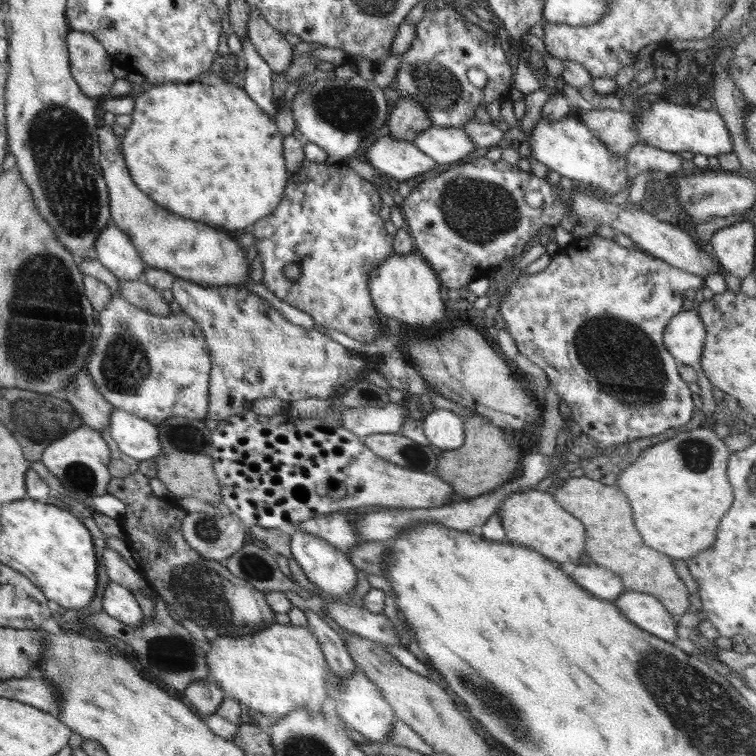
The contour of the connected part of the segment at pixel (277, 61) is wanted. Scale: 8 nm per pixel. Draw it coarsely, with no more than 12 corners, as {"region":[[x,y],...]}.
{"region":[[252,5],[247,37],[275,73],[296,58],[284,34]]}

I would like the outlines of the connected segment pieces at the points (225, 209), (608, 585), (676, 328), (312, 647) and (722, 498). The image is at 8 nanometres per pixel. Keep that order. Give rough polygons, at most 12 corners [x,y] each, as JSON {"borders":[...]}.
{"borders":[[[239,55],[134,98],[121,141],[160,206],[237,232],[288,182]],[[596,564],[569,571],[588,593],[614,601],[627,592],[616,574]],[[696,309],[666,325],[664,348],[700,372],[706,329]],[[305,626],[209,640],[226,696],[271,720],[316,715],[327,660]],[[696,428],[616,484],[648,546],[711,548],[733,503],[731,450]]]}

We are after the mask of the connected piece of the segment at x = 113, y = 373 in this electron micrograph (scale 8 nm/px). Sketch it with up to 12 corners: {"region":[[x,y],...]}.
{"region":[[113,296],[85,371],[156,426],[208,414],[212,360],[184,312]]}

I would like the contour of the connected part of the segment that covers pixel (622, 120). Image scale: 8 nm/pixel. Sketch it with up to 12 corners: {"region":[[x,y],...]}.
{"region":[[582,110],[583,124],[613,156],[640,143],[628,110]]}

